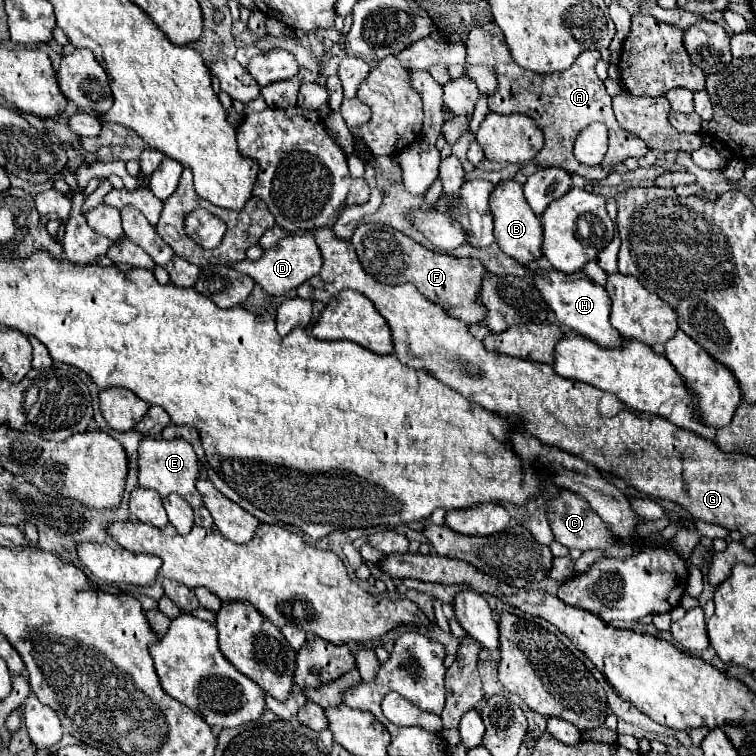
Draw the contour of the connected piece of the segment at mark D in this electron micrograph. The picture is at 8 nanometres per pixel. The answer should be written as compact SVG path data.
M297 232L297 234L285 236L271 250L265 250L263 256L257 262L243 260L239 264L231 264L231 268L235 268L241 274L253 278L271 296L283 296L289 290L293 290L293 288L301 286L303 282L307 282L309 278L317 276L321 272L321 268L323 268L323 258L321 258L321 252L319 252L319 246L315 242L313 232L303 232L303 234Z

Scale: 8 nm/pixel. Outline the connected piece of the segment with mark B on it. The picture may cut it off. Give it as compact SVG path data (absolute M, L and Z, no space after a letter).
M517 180L499 182L493 190L493 196L489 198L489 208L495 222L495 240L505 254L519 260L521 264L529 264L531 260L541 256L543 228L539 218L533 214L533 210L529 210L529 204L525 202L523 196L523 186Z

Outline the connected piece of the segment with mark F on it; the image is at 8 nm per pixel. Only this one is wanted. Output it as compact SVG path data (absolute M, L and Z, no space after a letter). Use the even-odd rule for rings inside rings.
M359 224L351 244L355 246L357 258L363 270L381 284L415 284L415 288L431 302L443 306L449 314L463 320L465 324L481 324L487 316L485 306L479 302L481 282L487 274L485 266L473 258L453 258L447 254L431 252L417 244L403 232L383 224Z

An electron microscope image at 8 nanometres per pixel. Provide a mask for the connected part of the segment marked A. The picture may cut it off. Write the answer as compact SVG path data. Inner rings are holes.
M495 22L477 26L467 36L467 64L489 64L495 66L497 70L499 88L489 98L489 110L497 114L517 112L533 118L545 136L545 146L535 156L537 166L559 166L565 168L569 174L579 174L587 180L603 180L625 158L629 156L641 158L649 150L641 138L623 130L615 120L615 114L611 112L611 96L607 94L603 82L595 74L595 64L599 58L601 54L597 50L585 50L585 54L579 54L575 64L561 74L533 74L531 70L525 70L517 66L517 62L513 62L513 56L509 54L509 46L505 46L501 28ZM591 122L603 122L607 126L609 152L605 154L605 160L601 164L589 168L575 160L573 142L579 130L589 126Z

